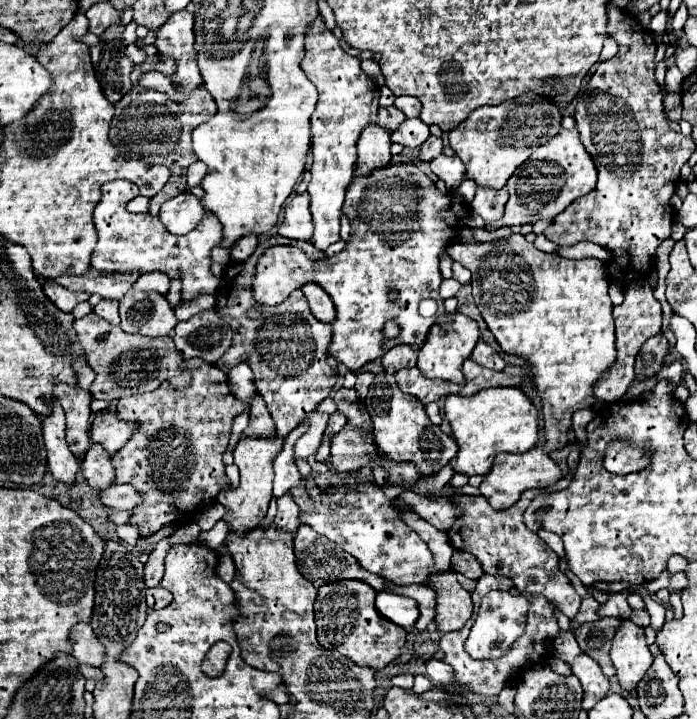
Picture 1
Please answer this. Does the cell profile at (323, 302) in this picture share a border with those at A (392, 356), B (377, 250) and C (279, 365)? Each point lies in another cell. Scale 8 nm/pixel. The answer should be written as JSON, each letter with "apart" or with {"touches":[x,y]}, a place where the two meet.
{"A":"apart","B":{"touches":[327,294]},"C":{"touches":[315,316]}}

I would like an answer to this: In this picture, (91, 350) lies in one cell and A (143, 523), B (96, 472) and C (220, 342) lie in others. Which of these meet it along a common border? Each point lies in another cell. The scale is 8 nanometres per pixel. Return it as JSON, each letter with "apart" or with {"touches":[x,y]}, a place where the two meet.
{"A":{"touches":[137,393]},"B":"apart","C":{"touches":[176,348]}}

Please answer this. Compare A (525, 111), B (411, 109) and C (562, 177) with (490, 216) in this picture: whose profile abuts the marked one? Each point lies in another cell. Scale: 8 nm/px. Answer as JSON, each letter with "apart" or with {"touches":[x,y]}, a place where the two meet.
{"A":{"touches":[491,188]},"B":"apart","C":{"touches":[505,203]}}

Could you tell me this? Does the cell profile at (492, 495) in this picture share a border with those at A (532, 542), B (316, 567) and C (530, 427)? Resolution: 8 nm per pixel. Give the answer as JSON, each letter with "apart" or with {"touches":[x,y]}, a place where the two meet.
{"A":{"touches":[518,498]},"B":"apart","C":{"touches":[508,452]}}

